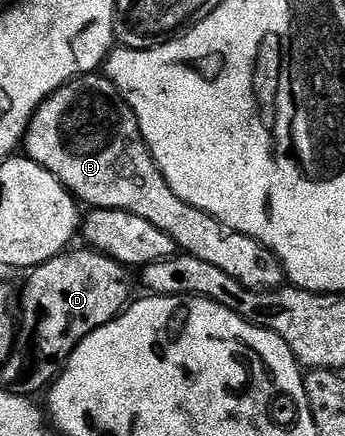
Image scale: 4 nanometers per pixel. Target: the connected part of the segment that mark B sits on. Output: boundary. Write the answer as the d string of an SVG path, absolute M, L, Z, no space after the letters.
M104 73L82 74L81 77L71 79L63 88L56 90L38 108L29 122L23 143L23 154L24 157L35 160L35 164L47 168L51 176L55 176L73 193L78 203L99 210L131 212L131 216L139 216L142 220L147 220L147 224L155 224L159 232L167 232L167 236L175 240L178 251L220 268L222 272L227 272L227 276L239 280L239 284L247 288L275 290L286 285L287 279L281 261L263 244L259 244L259 240L251 240L251 236L226 230L219 220L203 212L199 206L187 204L179 200L175 192L171 192L163 172L157 167L153 153L149 151L145 138L141 135L141 126L137 122L135 112L125 103L125 97L119 92L119 88L115 88L115 84L106 78Z

